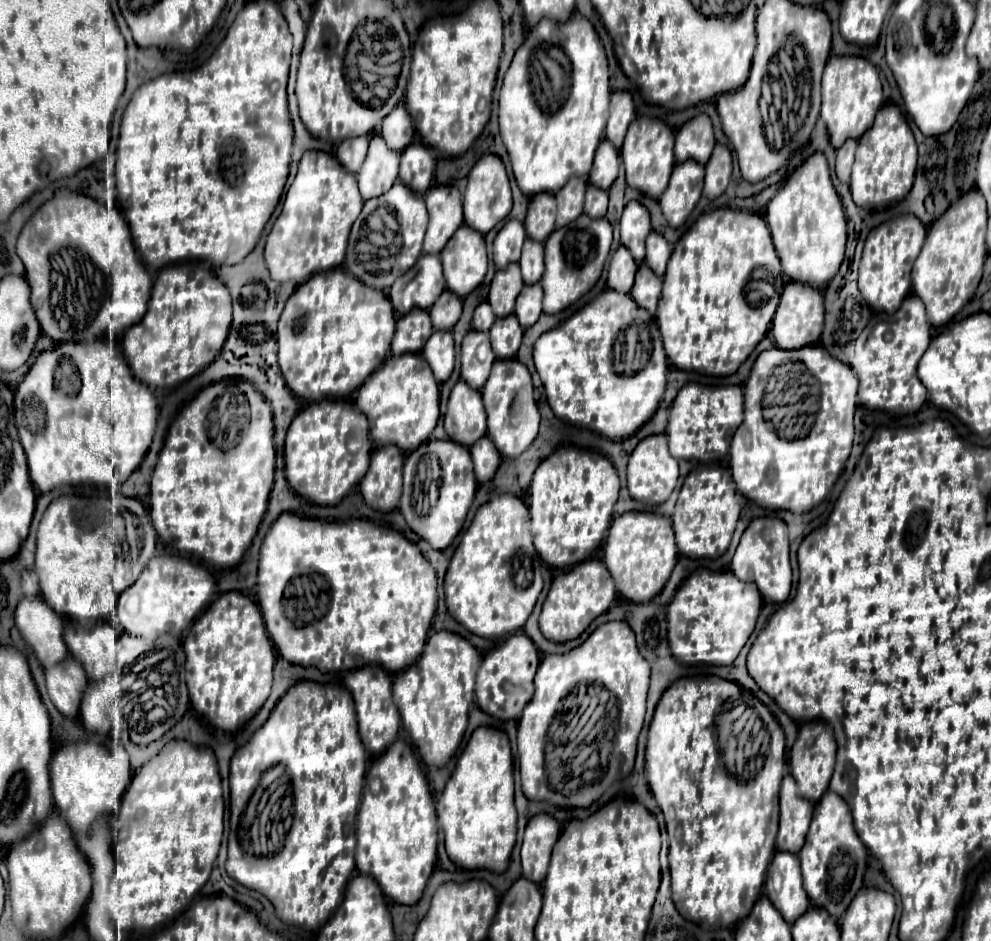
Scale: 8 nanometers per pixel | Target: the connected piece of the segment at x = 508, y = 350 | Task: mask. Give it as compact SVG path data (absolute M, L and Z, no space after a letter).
M508 316L508 320L496 320L490 330L492 350L496 360L510 360L516 358L516 352L520 348L524 330L520 324L516 324L516 316Z

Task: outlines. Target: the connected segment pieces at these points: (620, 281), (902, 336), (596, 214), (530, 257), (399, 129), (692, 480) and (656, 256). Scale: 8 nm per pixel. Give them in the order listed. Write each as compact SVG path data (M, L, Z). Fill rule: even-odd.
M620 246L616 250L616 254L612 256L612 262L608 268L608 288L630 294L630 290L634 286L636 270L638 270L638 266L632 260L632 254L624 246Z
M908 296L900 312L892 316L874 314L856 340L854 374L860 380L858 404L870 410L886 410L896 414L916 414L926 402L924 384L916 378L916 366L930 344L932 332L926 320L924 304L918 296Z
M588 186L584 212L590 218L604 218L606 216L606 208L608 208L608 192L604 192L604 190L596 188L596 186Z
M526 240L520 258L524 284L536 284L544 274L544 246L534 240Z
M400 104L396 106L380 126L380 134L386 140L388 148L394 152L402 152L414 142L414 128L412 128L412 118L408 116L406 108Z
M716 466L692 470L684 480L672 516L678 552L686 558L720 558L730 546L740 510L742 508L736 500L736 486L732 484L732 476L726 468Z
M652 232L646 240L646 260L644 262L656 276L660 278L664 276L670 254L672 254L672 246L658 232Z

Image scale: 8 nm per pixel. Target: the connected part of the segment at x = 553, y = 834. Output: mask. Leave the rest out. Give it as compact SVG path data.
M538 814L528 822L522 844L522 878L542 884L558 836L560 824L548 814Z

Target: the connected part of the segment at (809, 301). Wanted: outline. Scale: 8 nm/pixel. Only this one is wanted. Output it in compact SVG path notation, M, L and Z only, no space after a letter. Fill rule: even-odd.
M790 282L782 296L772 322L772 334L776 338L776 346L782 350L798 350L804 346L812 346L820 340L824 328L824 298L816 288L808 288L808 284Z

